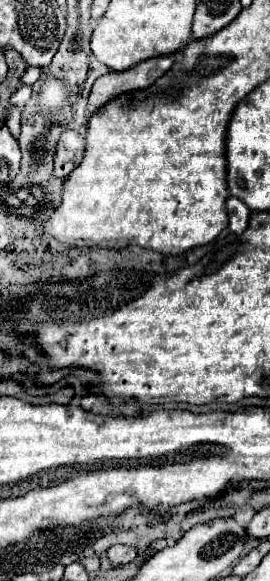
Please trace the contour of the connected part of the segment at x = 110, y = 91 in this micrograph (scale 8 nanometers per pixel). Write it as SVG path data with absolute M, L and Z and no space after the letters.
M169 55L169 59L149 59L149 63L139 63L133 67L133 71L123 71L123 73L107 73L99 77L93 83L91 95L89 95L89 105L87 105L87 119L93 117L105 103L111 99L131 93L131 91L141 91L151 87L169 67L173 65L175 55Z

